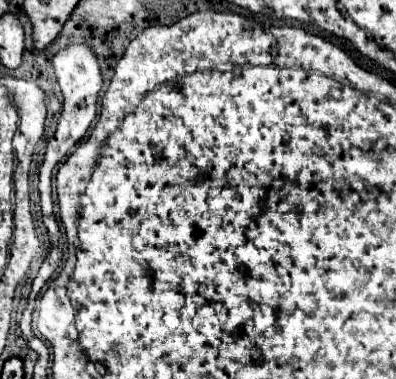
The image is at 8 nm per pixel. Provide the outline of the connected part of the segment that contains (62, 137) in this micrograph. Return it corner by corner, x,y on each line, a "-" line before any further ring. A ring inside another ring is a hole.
71,44
65,50
57,52
53,58
53,66
55,66
55,76
59,80
61,92
63,92
63,110
59,116
59,124
57,130
53,134
53,138
47,142
47,150
45,150
45,160
39,168
39,192
41,192
41,210
43,210
43,222
49,230
51,238
59,238
59,226
53,214
53,198
51,198
51,178
53,178
53,170
57,168
57,164
69,154
69,150
83,140
87,128
91,126
95,114
97,114
97,94
103,86
103,78
101,78
101,70
97,64
95,54
91,52
91,48
87,44

